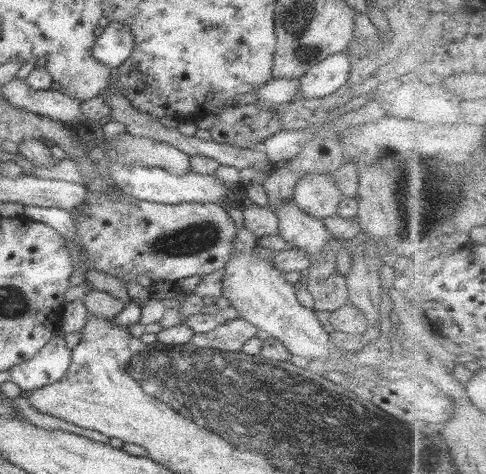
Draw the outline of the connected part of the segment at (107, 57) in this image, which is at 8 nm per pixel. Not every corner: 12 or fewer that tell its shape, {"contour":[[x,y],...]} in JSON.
{"contour":[[109,22],[93,56],[117,69],[132,55],[129,26]]}

